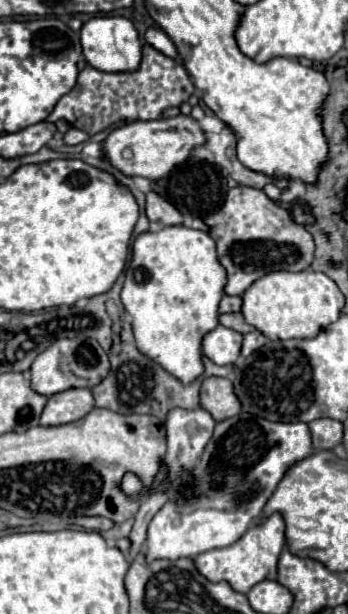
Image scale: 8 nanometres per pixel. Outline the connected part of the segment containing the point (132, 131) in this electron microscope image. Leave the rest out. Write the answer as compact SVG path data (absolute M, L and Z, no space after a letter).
M177 115L171 119L155 119L155 121L135 121L127 123L109 133L103 143L105 157L113 167L133 177L147 177L151 181L167 177L177 165L185 163L191 157L191 151L205 143L205 133L201 125L189 115Z

